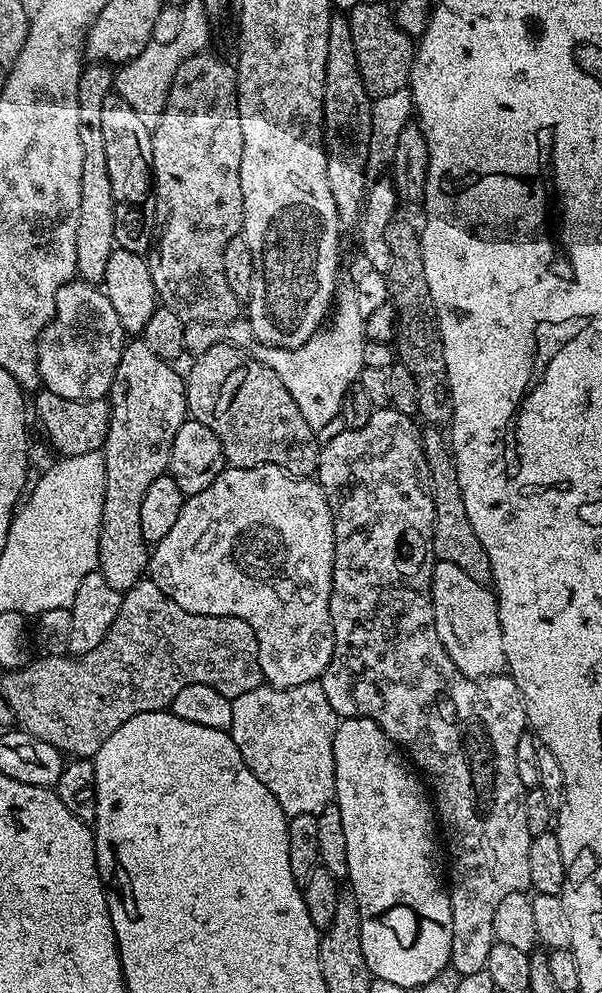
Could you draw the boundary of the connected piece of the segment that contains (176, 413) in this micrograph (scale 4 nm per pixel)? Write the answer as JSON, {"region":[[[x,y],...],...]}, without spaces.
{"region":[[[136,338],[133,342],[125,343],[124,353],[118,362],[118,370],[112,379],[112,389],[108,391],[106,397],[108,402],[108,433],[104,439],[104,447],[102,449],[106,462],[106,494],[102,504],[102,522],[100,523],[100,541],[98,542],[98,554],[100,562],[98,570],[102,574],[102,578],[106,578],[106,582],[110,582],[110,586],[114,586],[114,590],[118,590],[121,594],[130,591],[138,581],[145,579],[148,572],[148,562],[150,559],[150,545],[144,539],[142,534],[142,498],[146,498],[146,490],[150,486],[150,482],[154,482],[154,478],[165,475],[168,472],[168,463],[170,462],[170,450],[174,450],[174,438],[178,435],[178,426],[182,426],[188,416],[188,394],[186,391],[186,380],[183,375],[180,376],[175,372],[173,365],[167,360],[158,358],[158,354],[154,354],[154,350],[150,350],[150,346],[146,346],[143,339]]]}

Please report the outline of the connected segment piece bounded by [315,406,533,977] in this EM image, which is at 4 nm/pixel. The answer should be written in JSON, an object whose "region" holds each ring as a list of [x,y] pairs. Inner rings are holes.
{"region":[[[391,406],[387,408],[375,409],[370,418],[370,422],[366,422],[366,426],[361,428],[344,428],[340,430],[337,436],[332,436],[327,441],[323,441],[320,449],[320,465],[316,468],[315,475],[318,477],[320,489],[324,492],[325,498],[328,499],[328,505],[332,511],[332,525],[334,526],[334,538],[336,545],[334,546],[334,558],[332,559],[332,593],[330,594],[330,618],[332,619],[332,641],[334,642],[334,650],[330,662],[326,666],[323,676],[320,677],[318,683],[322,686],[322,690],[326,694],[326,699],[330,701],[330,706],[334,706],[337,716],[347,718],[350,716],[361,716],[362,718],[370,718],[377,726],[384,731],[384,733],[392,739],[397,746],[399,746],[410,757],[411,763],[425,777],[426,775],[432,779],[430,783],[430,792],[434,797],[434,812],[438,817],[439,827],[442,829],[442,840],[448,843],[448,852],[452,855],[452,880],[450,876],[450,891],[448,897],[450,898],[450,910],[454,918],[454,938],[452,939],[452,949],[450,950],[450,967],[454,969],[461,977],[466,974],[478,974],[486,969],[486,958],[490,958],[490,946],[496,939],[494,934],[494,910],[498,910],[498,902],[502,902],[502,898],[506,898],[509,894],[515,892],[528,892],[530,888],[530,842],[532,835],[526,826],[526,810],[524,809],[524,797],[526,790],[522,786],[521,780],[518,778],[518,765],[514,762],[514,754],[518,746],[518,738],[522,738],[526,734],[528,728],[528,715],[524,709],[524,696],[518,690],[518,686],[513,682],[511,675],[501,674],[498,676],[484,676],[481,680],[471,680],[468,676],[463,676],[458,670],[458,666],[454,666],[454,662],[450,658],[450,654],[444,648],[443,642],[438,638],[438,630],[434,622],[434,606],[432,605],[432,566],[434,557],[432,554],[432,523],[434,522],[434,502],[432,501],[432,493],[429,485],[426,483],[426,469],[424,466],[424,451],[422,450],[422,442],[420,441],[421,429],[416,428],[417,421],[413,417],[396,412]]]}

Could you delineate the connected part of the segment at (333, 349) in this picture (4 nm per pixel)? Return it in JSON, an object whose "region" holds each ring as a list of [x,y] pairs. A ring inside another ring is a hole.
{"region":[[[344,290],[339,293],[326,326],[317,330],[302,346],[270,348],[256,342],[250,351],[256,359],[270,366],[278,378],[282,378],[286,390],[290,390],[290,398],[298,402],[302,418],[306,418],[313,430],[321,430],[339,417],[342,398],[346,398],[348,391],[359,381],[360,372],[364,369],[362,350],[365,343],[364,319],[362,314],[358,314],[351,291]]]}

